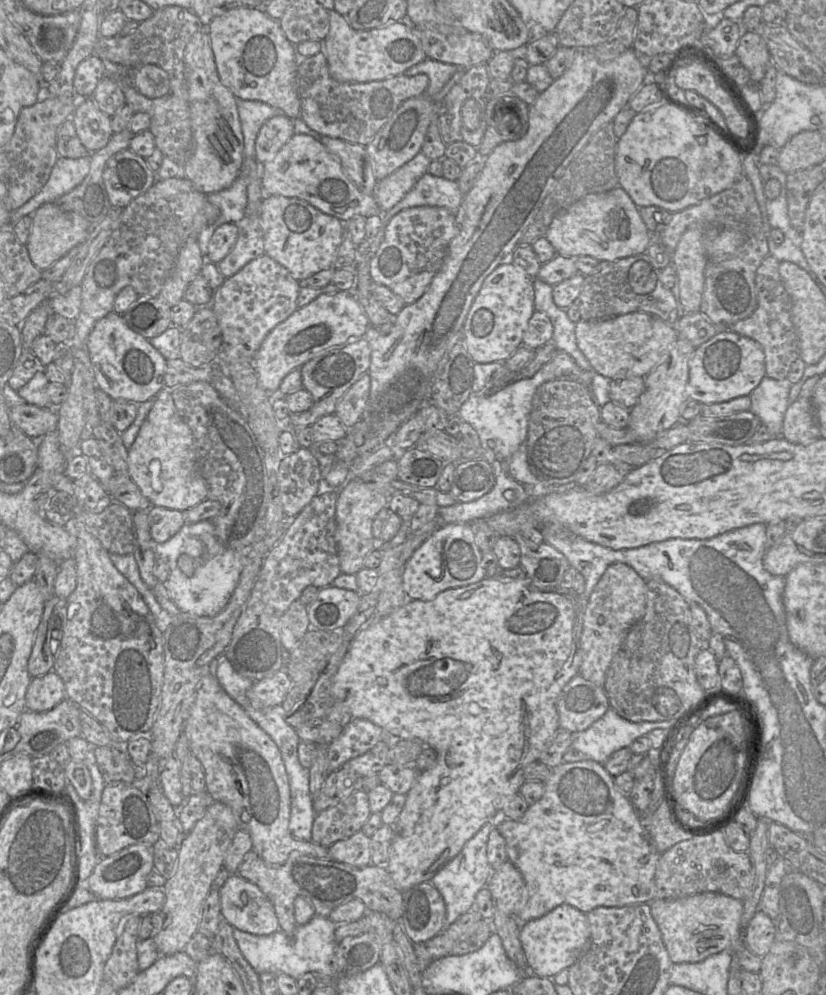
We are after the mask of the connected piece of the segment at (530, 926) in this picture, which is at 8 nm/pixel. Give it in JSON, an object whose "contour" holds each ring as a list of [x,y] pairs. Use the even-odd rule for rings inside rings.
{"contour":[[[562,904],[542,917],[524,923],[519,930],[519,940],[529,973],[541,978],[553,978],[561,970],[569,969],[586,951],[590,942],[590,927],[586,914],[573,906]]]}

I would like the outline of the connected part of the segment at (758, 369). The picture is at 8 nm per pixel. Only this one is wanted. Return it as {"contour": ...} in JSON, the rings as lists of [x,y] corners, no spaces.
{"contour":[[[721,328],[697,348],[689,360],[687,397],[701,404],[727,402],[750,396],[765,375],[765,356],[761,345],[729,328]]]}

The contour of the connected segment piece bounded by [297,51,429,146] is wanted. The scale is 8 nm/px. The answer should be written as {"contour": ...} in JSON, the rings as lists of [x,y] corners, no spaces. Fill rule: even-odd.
{"contour":[[[320,51],[313,56],[300,58],[298,64],[300,117],[321,136],[366,146],[405,100],[423,95],[428,85],[429,77],[422,73],[411,77],[401,74],[365,83],[338,82],[331,77],[326,55]]]}

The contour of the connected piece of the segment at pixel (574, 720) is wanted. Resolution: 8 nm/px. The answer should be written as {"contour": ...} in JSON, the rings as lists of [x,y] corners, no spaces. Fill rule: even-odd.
{"contour":[[[578,674],[562,688],[557,699],[559,727],[571,733],[581,732],[609,708],[604,688]]]}

